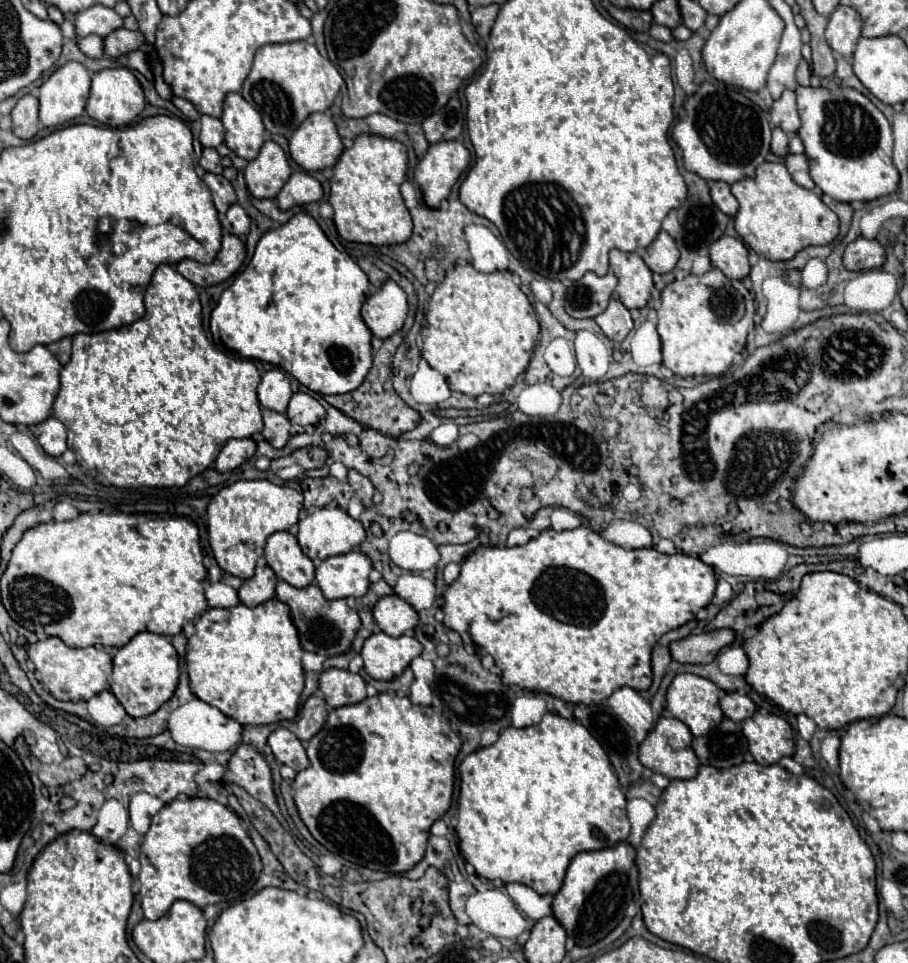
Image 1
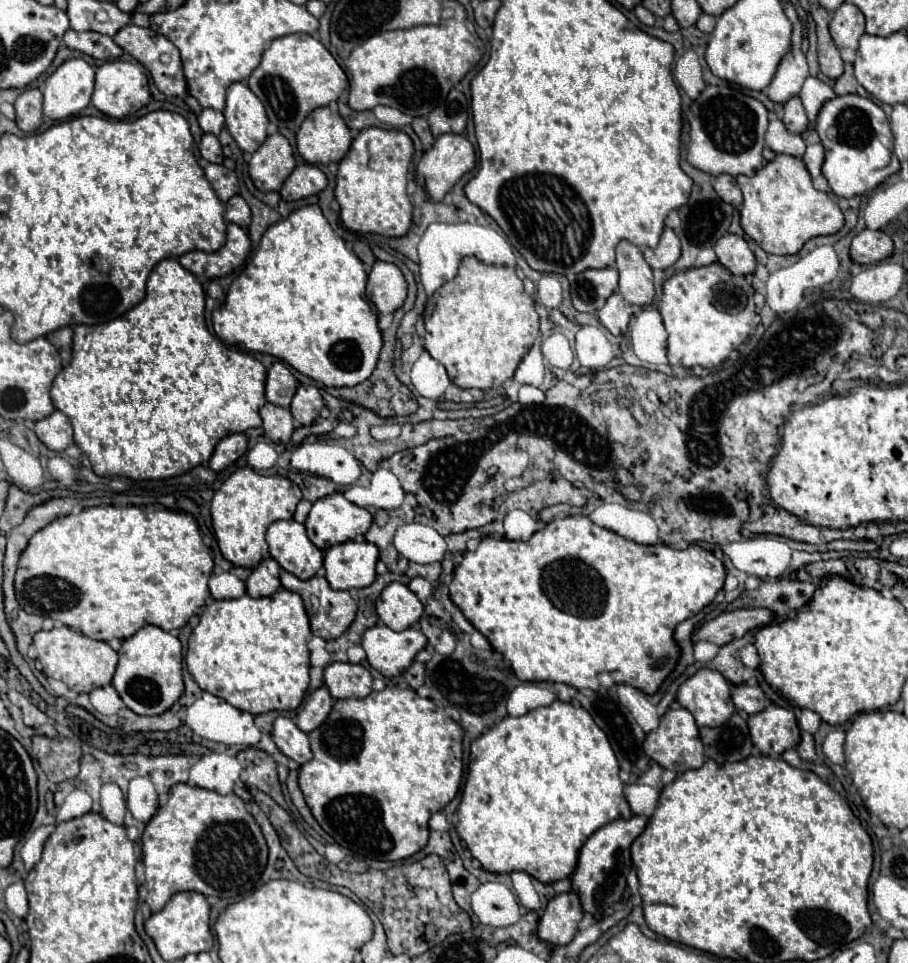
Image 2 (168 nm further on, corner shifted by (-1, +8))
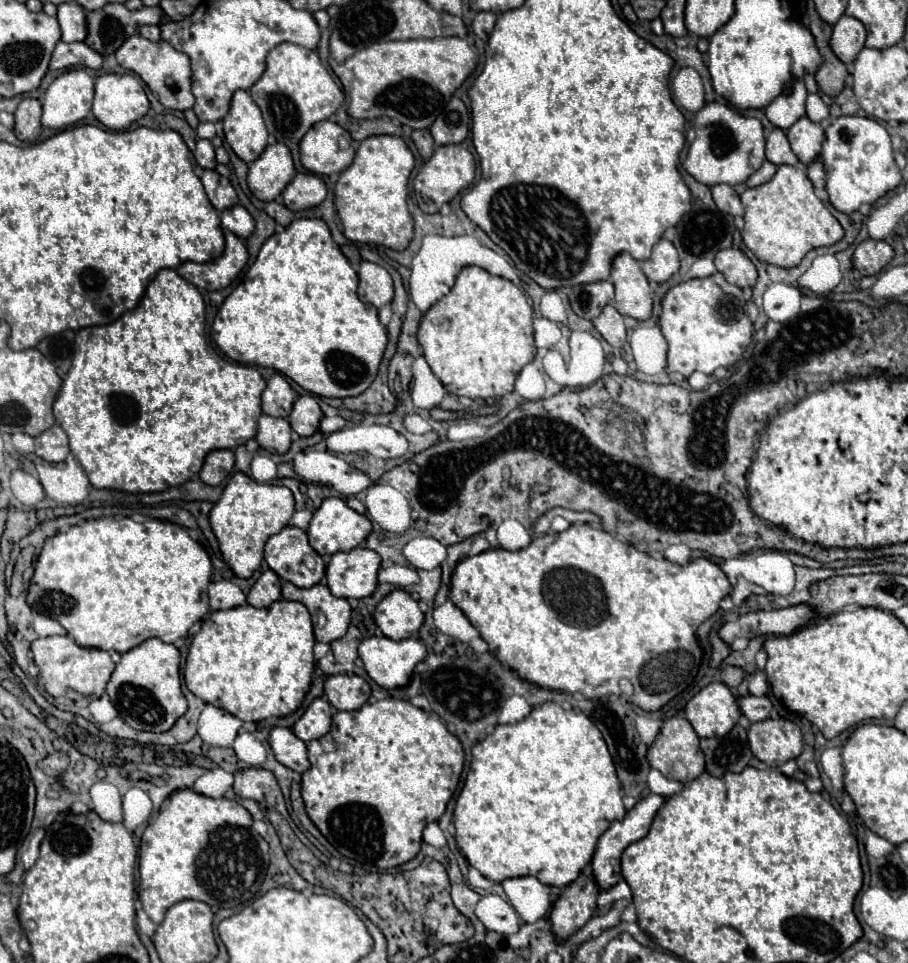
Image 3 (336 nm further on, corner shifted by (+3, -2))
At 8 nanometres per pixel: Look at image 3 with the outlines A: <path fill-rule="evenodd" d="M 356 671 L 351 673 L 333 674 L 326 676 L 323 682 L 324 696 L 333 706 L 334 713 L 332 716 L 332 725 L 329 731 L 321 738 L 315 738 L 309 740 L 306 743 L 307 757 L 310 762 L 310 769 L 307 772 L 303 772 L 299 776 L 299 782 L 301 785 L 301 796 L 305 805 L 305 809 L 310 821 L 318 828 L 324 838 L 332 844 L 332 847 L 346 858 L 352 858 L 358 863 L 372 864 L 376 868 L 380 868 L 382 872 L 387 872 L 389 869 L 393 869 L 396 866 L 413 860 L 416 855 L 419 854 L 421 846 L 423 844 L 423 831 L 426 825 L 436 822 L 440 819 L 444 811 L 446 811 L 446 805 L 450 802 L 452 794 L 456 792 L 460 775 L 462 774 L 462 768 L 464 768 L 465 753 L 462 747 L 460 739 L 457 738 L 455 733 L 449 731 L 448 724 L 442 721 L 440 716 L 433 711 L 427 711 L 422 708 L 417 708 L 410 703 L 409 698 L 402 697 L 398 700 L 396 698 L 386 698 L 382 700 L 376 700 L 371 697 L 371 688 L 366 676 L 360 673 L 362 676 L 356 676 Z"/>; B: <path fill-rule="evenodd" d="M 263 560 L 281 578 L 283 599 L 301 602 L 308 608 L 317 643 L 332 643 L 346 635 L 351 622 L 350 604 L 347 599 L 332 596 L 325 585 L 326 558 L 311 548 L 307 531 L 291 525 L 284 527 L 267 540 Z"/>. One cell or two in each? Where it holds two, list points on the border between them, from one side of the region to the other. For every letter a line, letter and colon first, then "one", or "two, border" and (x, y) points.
A: two, border (371, 697), (357, 709), (334, 711)
B: two, border (282, 582), (287, 580), (298, 587), (309, 587), (321, 581), (323, 582)

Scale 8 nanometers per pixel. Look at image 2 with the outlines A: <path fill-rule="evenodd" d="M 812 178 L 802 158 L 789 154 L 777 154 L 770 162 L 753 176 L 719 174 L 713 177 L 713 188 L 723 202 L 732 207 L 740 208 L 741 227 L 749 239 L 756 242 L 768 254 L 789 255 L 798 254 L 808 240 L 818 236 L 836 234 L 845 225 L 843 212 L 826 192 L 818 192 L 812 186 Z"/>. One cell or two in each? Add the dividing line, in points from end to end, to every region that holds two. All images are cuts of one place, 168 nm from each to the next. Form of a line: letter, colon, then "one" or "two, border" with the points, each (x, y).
A: two, border (736, 177), (735, 180), (742, 194), (740, 207)

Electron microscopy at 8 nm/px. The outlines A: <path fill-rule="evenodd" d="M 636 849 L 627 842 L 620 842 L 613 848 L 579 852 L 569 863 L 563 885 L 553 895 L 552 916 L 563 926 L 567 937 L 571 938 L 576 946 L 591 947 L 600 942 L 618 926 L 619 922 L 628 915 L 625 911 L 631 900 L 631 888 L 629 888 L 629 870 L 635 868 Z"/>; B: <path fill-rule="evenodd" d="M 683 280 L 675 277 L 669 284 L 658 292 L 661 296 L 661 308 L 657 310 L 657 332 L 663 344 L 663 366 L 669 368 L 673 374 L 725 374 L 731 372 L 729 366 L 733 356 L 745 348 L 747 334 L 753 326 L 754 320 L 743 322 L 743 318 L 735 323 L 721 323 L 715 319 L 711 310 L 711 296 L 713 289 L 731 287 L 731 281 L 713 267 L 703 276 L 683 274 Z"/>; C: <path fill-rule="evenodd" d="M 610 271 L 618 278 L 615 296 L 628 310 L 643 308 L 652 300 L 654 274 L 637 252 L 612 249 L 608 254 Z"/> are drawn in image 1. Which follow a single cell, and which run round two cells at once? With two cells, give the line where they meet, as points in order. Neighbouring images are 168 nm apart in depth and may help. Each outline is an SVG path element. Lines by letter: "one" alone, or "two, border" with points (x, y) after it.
A: one
B: one
C: one

